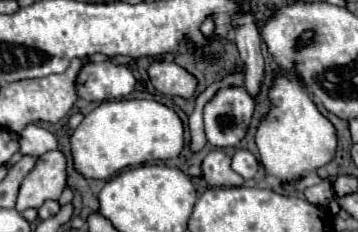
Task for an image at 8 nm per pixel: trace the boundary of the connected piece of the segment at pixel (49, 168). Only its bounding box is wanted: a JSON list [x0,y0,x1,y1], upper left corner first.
[17,150,67,210]

